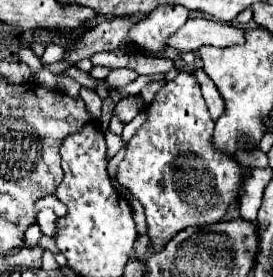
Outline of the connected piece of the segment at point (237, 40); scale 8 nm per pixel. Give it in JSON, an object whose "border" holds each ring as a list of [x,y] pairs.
{"border":[[[195,18],[187,20],[175,36],[169,38],[169,46],[177,50],[199,50],[201,46],[215,46],[215,48],[227,48],[227,46],[241,46],[245,42],[245,30],[241,26],[231,26],[219,20],[207,20],[207,18]]]}

